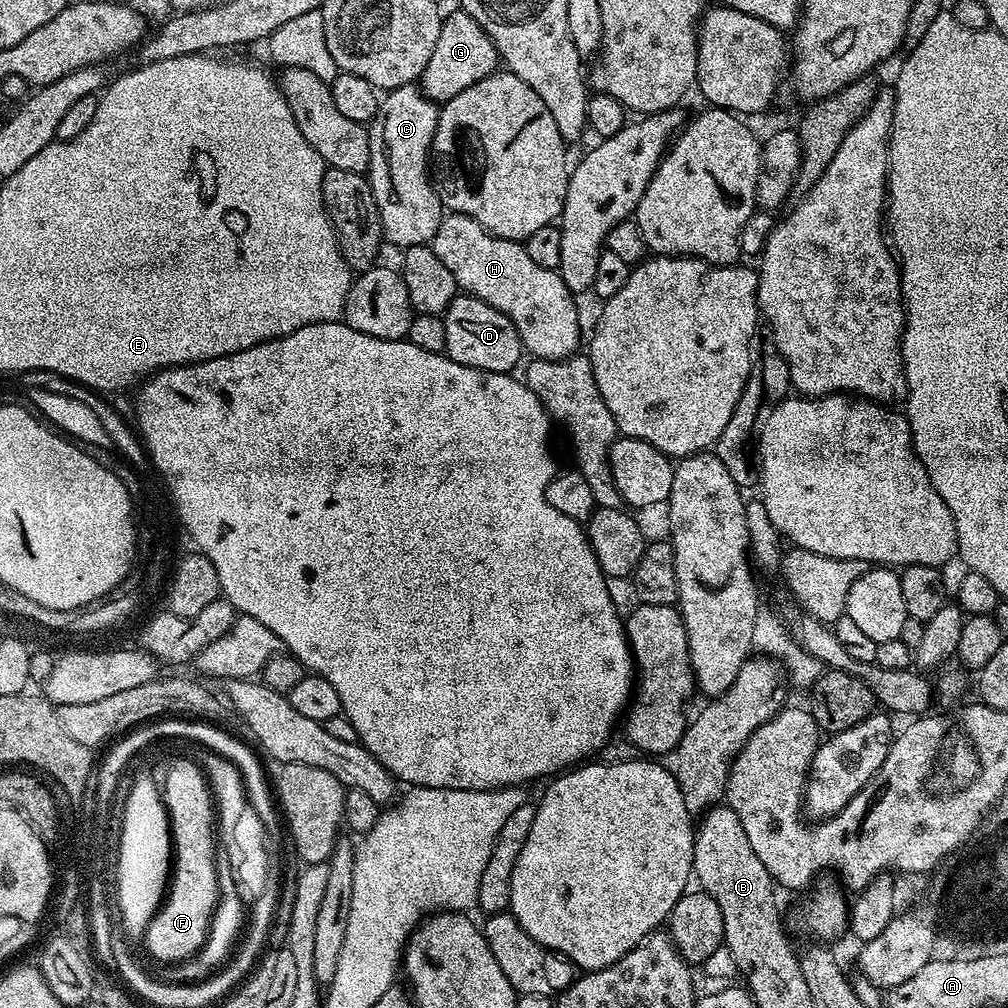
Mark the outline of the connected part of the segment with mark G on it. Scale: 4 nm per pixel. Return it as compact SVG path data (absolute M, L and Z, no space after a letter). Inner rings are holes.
M455 10L443 17L440 22L438 42L434 42L434 54L430 54L430 62L426 62L426 70L420 76L419 87L425 96L433 102L443 102L462 94L474 82L482 82L482 78L491 76L498 68L498 57L494 42L470 14Z

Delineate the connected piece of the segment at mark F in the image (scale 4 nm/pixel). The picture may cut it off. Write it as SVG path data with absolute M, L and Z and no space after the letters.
M176 760L167 765L167 772L165 774L165 782L162 787L162 795L164 797L164 806L168 810L168 827L172 837L172 851L174 853L174 867L170 872L170 883L166 888L166 895L159 908L156 909L156 915L152 917L152 921L148 923L148 931L146 933L146 941L148 940L148 952L154 959L159 962L175 962L178 960L185 960L187 956L193 956L208 937L208 924L212 920L215 913L217 900L220 899L222 893L222 886L216 881L216 870L218 874L218 864L216 868L216 850L218 854L218 840L214 835L214 797L209 789L207 779L202 771L201 765L196 764L192 760Z

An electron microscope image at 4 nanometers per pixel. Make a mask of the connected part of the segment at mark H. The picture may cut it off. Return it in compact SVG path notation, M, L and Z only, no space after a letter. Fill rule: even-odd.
M457 212L445 215L440 221L434 238L430 241L434 254L446 265L446 270L454 274L454 282L461 293L476 296L482 302L494 306L514 322L520 335L523 351L537 360L565 360L567 356L577 355L580 344L580 312L576 309L577 297L566 286L559 271L555 268L538 266L526 254L523 243L503 240L492 236L474 218Z

